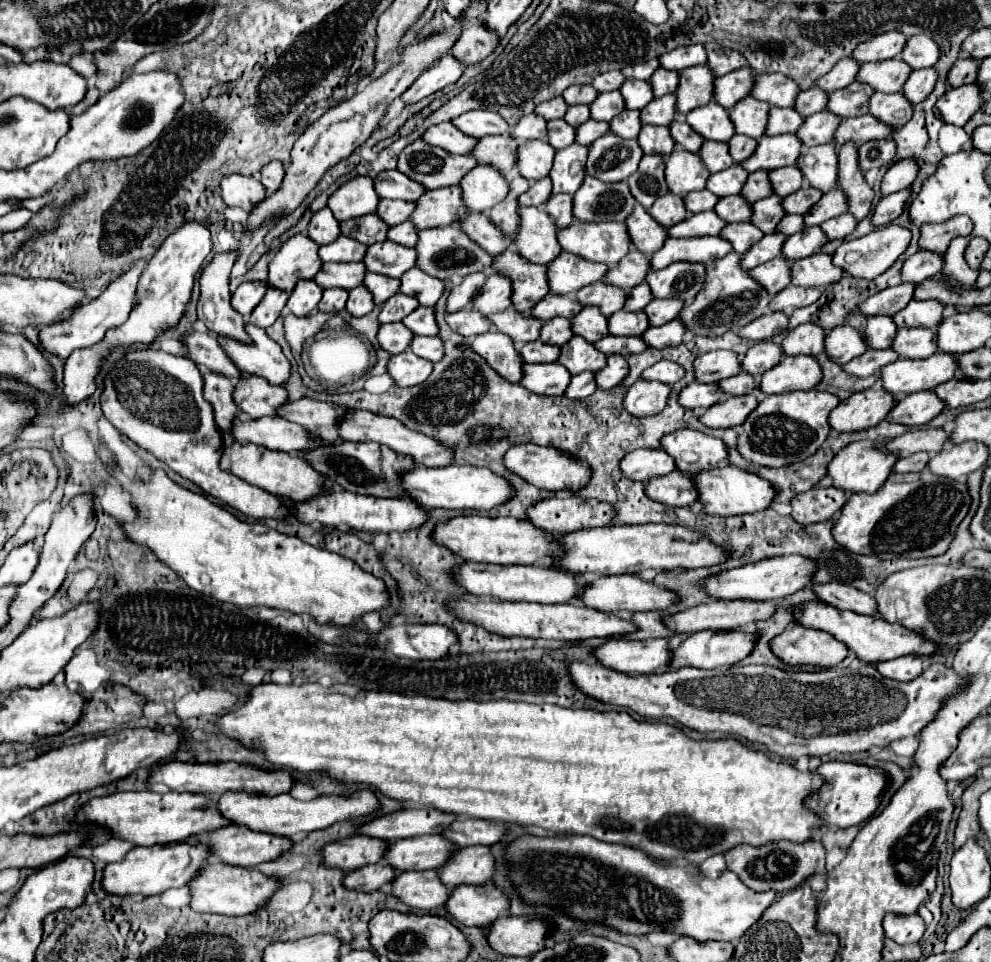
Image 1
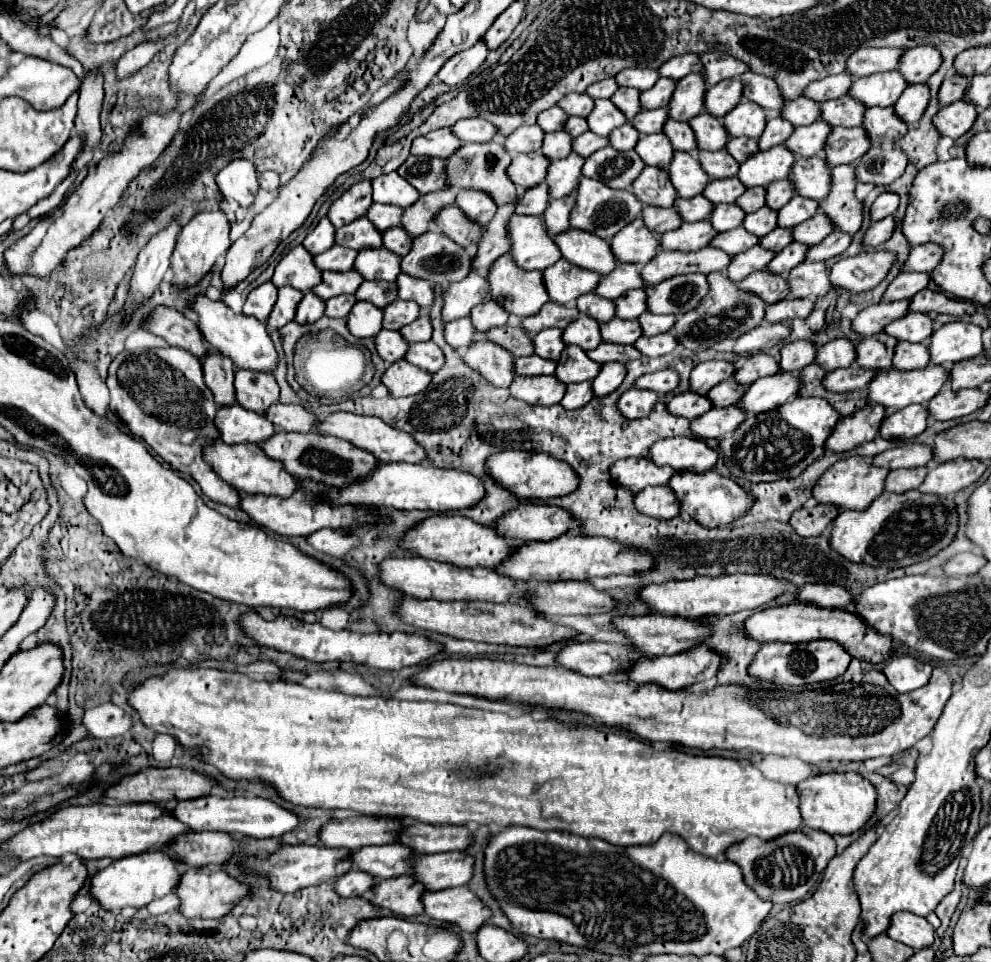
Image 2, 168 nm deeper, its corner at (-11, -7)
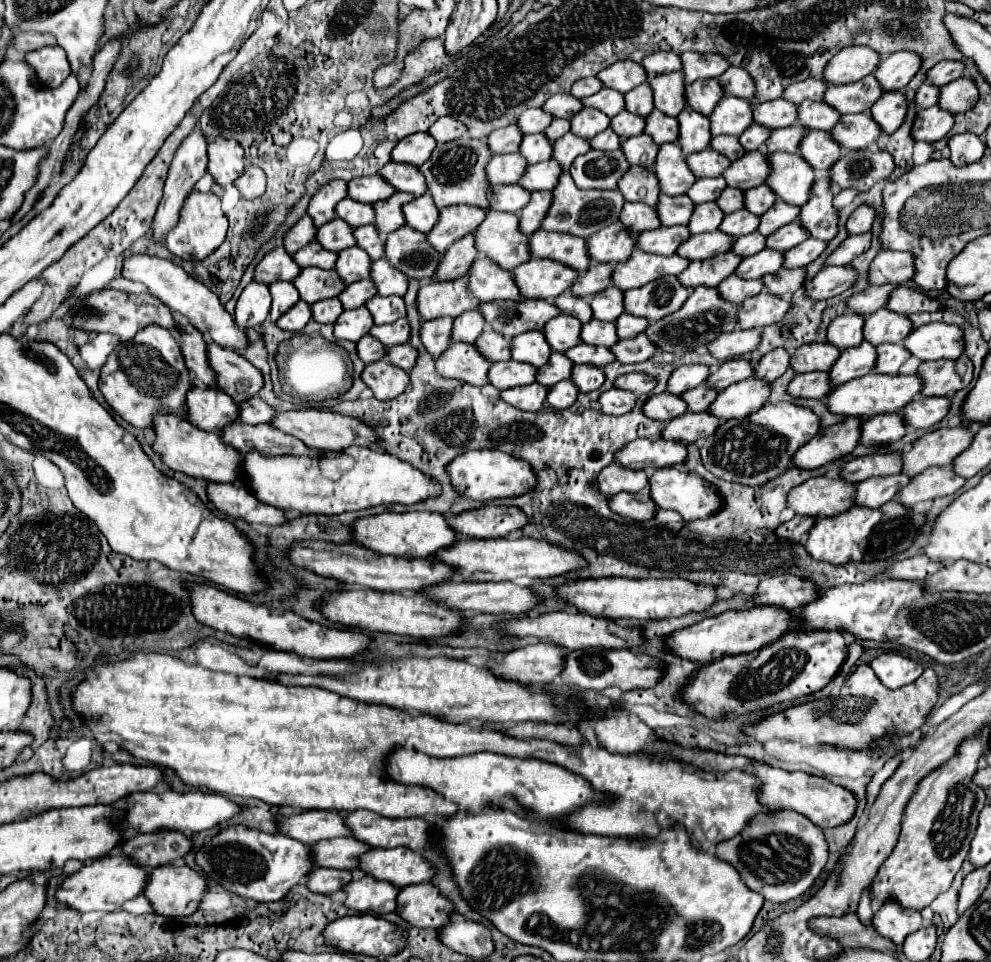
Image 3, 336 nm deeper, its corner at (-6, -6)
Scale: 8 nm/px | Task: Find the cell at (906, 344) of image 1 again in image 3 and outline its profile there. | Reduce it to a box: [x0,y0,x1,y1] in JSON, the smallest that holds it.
[874,343,910,375]

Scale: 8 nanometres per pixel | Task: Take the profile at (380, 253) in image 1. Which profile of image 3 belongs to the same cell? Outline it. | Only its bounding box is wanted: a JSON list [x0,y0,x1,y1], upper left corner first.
[334,247,372,285]

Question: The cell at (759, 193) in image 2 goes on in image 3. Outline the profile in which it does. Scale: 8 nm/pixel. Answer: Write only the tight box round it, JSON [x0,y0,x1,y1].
[716,187,744,213]

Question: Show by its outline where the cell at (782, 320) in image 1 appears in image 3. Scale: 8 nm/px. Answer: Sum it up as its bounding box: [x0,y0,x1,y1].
[708,329,760,361]

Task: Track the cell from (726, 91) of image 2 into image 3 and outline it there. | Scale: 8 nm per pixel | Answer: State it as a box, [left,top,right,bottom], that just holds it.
[686,79,724,115]

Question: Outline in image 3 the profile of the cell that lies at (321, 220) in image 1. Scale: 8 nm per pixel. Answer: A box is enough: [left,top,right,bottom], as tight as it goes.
[282,215,316,255]

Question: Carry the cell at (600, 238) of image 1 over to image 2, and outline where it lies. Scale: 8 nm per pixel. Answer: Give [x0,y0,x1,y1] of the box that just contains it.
[553,228,619,276]

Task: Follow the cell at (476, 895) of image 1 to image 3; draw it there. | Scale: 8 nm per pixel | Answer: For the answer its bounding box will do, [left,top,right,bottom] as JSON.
[396,883,452,929]

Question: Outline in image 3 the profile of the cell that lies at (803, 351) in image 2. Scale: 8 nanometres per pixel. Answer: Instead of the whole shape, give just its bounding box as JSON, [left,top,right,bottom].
[754,349,790,383]

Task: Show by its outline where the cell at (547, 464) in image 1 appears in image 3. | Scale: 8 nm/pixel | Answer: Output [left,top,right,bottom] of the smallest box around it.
[446,449,536,501]

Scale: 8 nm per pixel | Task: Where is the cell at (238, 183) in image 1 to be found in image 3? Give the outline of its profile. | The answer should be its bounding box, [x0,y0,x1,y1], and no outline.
[208,139,244,187]

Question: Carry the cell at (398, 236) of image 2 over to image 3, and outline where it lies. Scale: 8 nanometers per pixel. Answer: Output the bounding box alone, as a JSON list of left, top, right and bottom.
[354,225,384,261]

